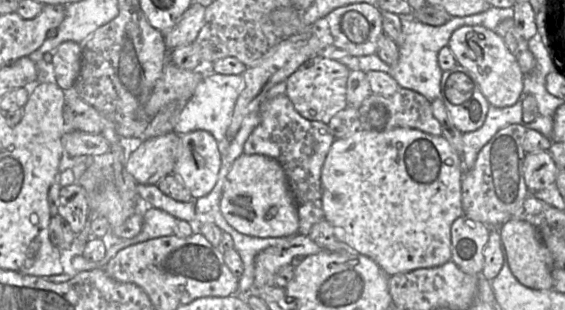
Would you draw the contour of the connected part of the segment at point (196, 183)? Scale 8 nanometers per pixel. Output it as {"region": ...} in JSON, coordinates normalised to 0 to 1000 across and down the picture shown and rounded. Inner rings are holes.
{"region":[[[363,419],[319,439],[306,561],[336,616],[342,642],[354,639],[372,623],[384,587],[393,516],[388,461]]]}

